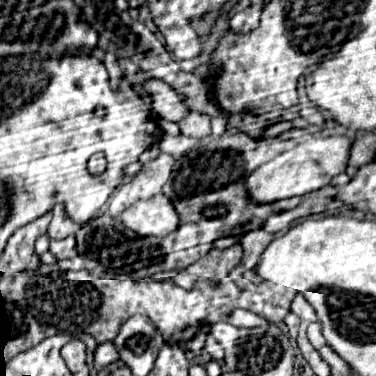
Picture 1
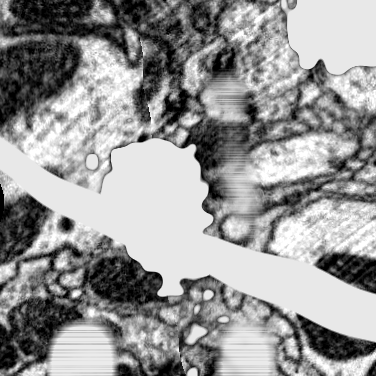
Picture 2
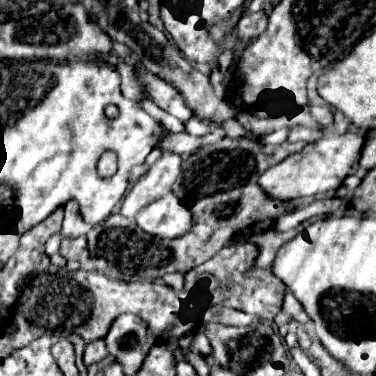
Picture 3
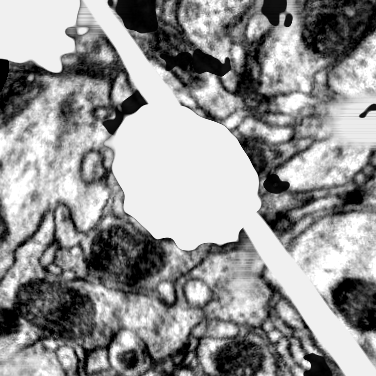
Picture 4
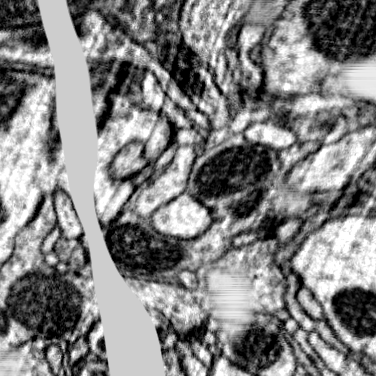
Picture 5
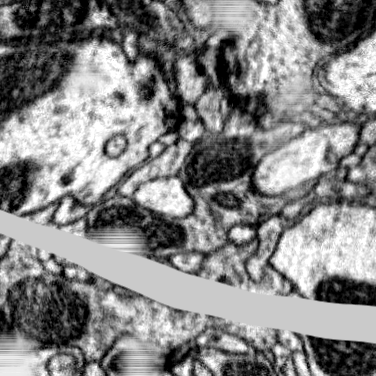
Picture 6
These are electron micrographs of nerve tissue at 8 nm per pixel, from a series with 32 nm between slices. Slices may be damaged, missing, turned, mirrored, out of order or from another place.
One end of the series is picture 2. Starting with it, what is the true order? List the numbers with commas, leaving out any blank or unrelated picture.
2, 6, 1, 3, 4, 5

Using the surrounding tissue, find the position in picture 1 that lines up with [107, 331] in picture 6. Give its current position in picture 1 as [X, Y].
[119, 314]

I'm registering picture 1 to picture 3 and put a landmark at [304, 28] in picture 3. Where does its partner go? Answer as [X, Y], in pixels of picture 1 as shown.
[294, 28]

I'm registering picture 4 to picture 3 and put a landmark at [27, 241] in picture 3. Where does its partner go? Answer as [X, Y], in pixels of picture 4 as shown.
[21, 255]

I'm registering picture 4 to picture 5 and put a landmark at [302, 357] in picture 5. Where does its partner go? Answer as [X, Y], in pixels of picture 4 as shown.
[284, 366]

